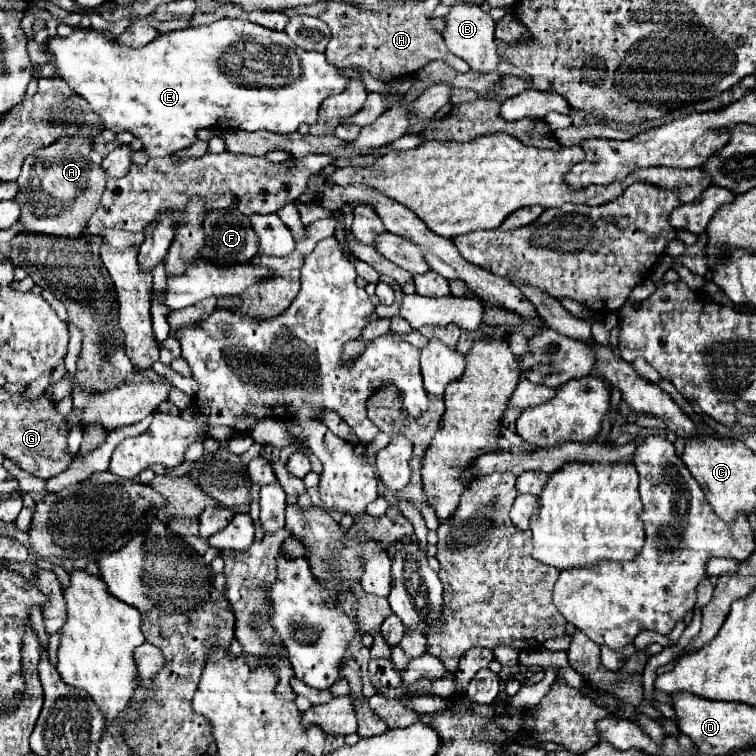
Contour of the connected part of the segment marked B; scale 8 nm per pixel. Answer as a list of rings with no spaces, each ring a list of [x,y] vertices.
[[[452,3],[450,5],[450,13],[444,17],[446,21],[446,27],[442,31],[442,37],[448,45],[448,49],[464,59],[470,69],[474,71],[480,71],[480,73],[490,73],[490,71],[496,71],[498,63],[500,63],[500,55],[496,51],[496,45],[494,45],[494,19],[484,13],[478,5],[470,5],[470,3]]]

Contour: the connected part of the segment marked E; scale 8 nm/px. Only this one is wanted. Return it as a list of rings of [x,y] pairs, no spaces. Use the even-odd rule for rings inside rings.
[[[224,17],[210,25],[170,31],[138,49],[120,45],[116,39],[106,37],[106,31],[74,27],[70,37],[50,37],[44,53],[50,57],[58,77],[102,115],[106,129],[116,133],[132,131],[144,141],[144,149],[150,157],[164,157],[188,149],[196,141],[196,131],[202,127],[294,133],[302,123],[314,125],[318,121],[320,103],[346,87],[346,77],[342,77],[334,65],[328,65],[324,53],[302,51],[284,31],[272,31],[234,17]],[[242,37],[244,47],[234,47],[234,41],[242,41]],[[272,65],[284,65],[282,77],[272,73]]]

